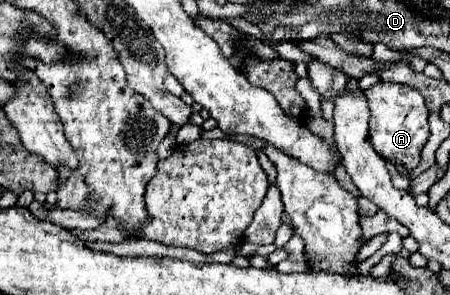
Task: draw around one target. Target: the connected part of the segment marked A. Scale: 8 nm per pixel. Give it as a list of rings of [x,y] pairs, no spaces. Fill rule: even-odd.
[[[380,81],[364,91],[368,105],[370,105],[370,143],[378,155],[382,155],[388,163],[394,167],[404,167],[406,171],[412,171],[420,163],[422,147],[426,145],[430,137],[428,129],[428,109],[424,103],[424,97],[400,83],[386,83]]]

